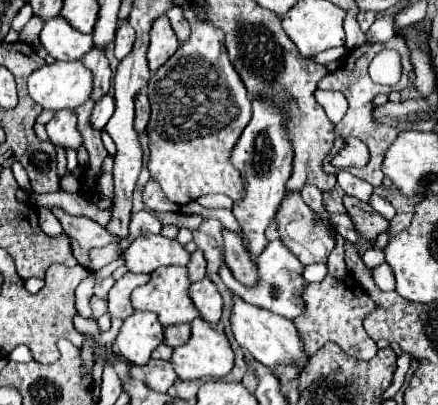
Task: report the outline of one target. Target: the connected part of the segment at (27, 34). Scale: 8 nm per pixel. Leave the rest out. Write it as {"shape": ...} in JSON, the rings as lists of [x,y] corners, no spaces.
{"shape":[[[32,16],[30,22],[24,26],[24,30],[22,30],[22,34],[20,34],[20,40],[28,42],[30,46],[40,46],[40,42],[38,42],[40,30],[42,30],[42,20],[40,20],[38,16]]]}

